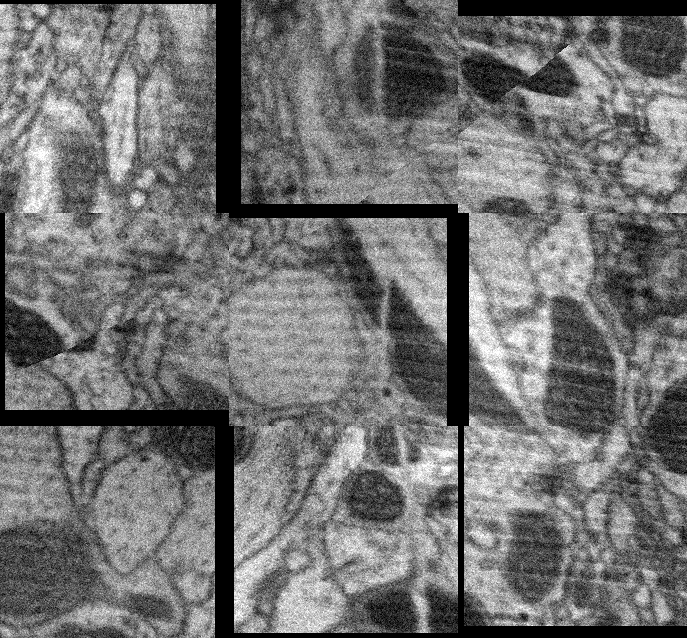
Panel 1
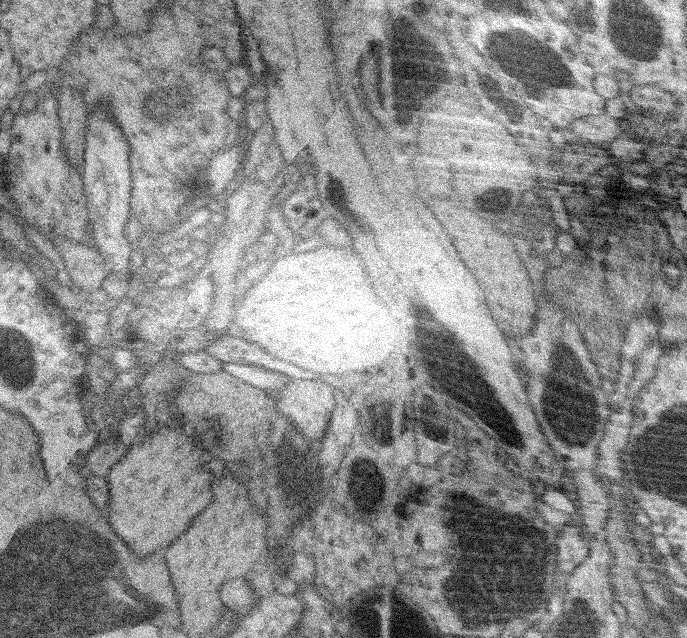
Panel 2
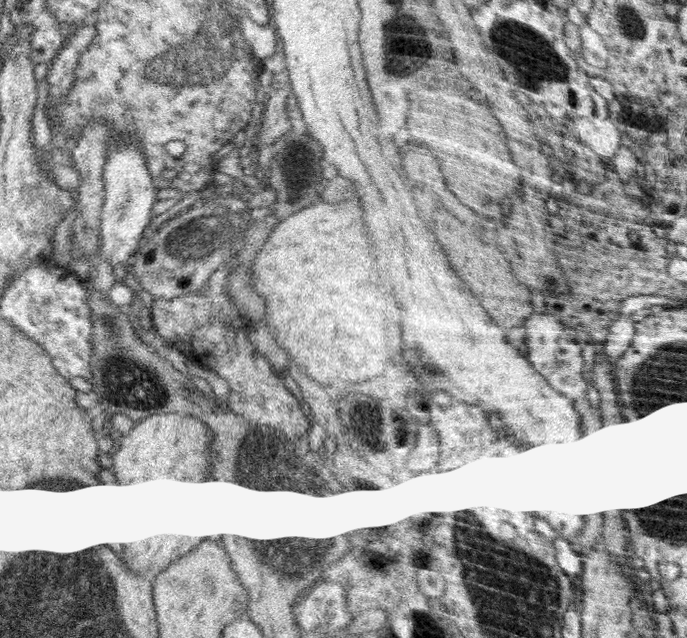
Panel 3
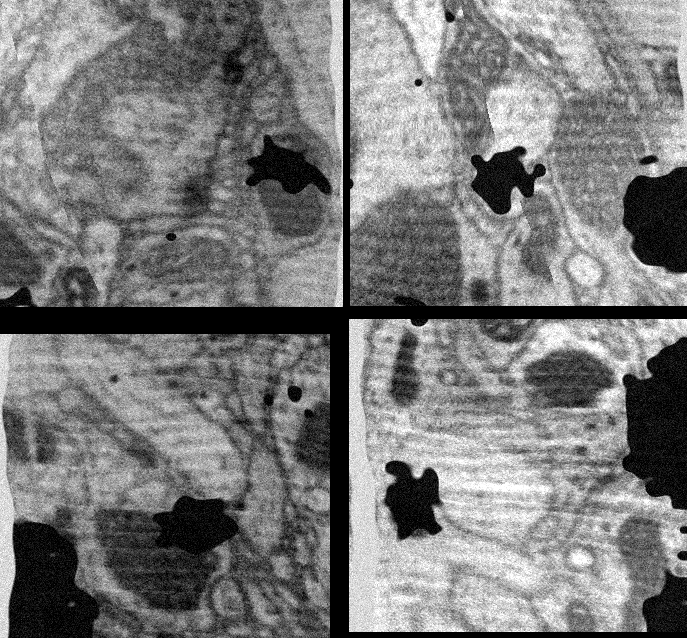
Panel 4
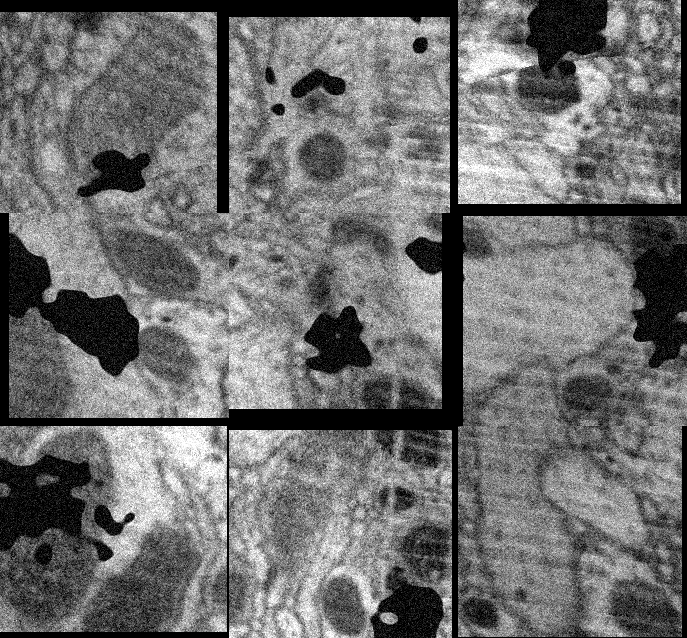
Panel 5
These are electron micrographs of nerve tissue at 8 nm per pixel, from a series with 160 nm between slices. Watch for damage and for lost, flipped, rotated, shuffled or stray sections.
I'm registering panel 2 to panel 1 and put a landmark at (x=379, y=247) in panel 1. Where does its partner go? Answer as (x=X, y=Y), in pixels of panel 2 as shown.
(x=392, y=240)

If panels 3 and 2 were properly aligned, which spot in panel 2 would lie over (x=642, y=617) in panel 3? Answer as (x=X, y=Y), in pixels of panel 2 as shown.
(x=647, y=553)

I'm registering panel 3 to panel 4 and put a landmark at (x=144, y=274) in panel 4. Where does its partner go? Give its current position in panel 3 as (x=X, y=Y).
(x=173, y=253)

